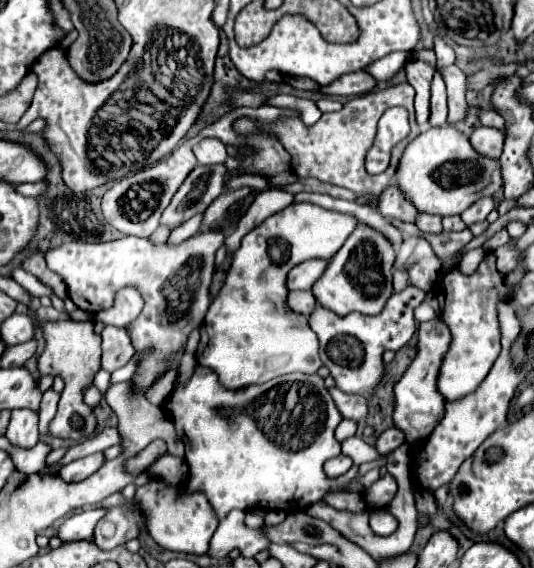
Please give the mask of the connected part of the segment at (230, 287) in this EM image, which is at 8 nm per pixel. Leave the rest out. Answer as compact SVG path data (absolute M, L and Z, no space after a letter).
M292 202L284 210L268 216L252 232L248 232L242 238L240 248L234 252L234 262L226 274L226 282L222 290L212 298L212 304L204 318L202 338L196 350L198 364L216 372L220 384L228 390L244 388L250 384L264 384L276 376L284 376L290 372L316 372L322 366L318 356L318 338L316 334L312 334L312 330L308 330L306 316L292 314L284 306L288 294L286 274L292 266L304 260L332 258L332 254L336 254L336 250L340 250L340 246L344 244L344 238L348 238L348 234L356 228L356 222L358 220L354 216L324 210L312 202Z

